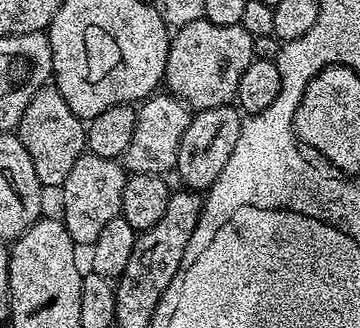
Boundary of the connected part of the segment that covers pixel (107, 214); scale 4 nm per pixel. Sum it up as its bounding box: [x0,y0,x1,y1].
[59,151,129,246]

